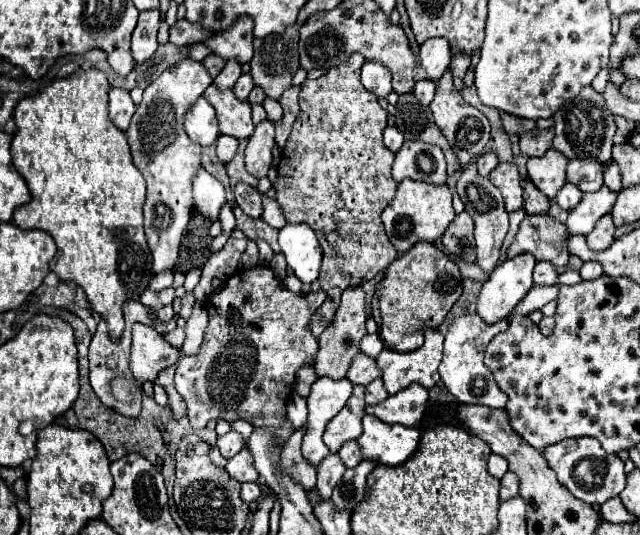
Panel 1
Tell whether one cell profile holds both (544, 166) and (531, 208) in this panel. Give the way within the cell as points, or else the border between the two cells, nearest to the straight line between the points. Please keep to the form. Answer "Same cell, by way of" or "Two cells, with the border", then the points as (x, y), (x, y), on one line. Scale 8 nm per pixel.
Two cells, with the border (527, 179), (530, 179), (532, 181), (532, 184), (534, 184), (534, 186), (536, 186), (538, 190), (541, 190), (551, 200)

